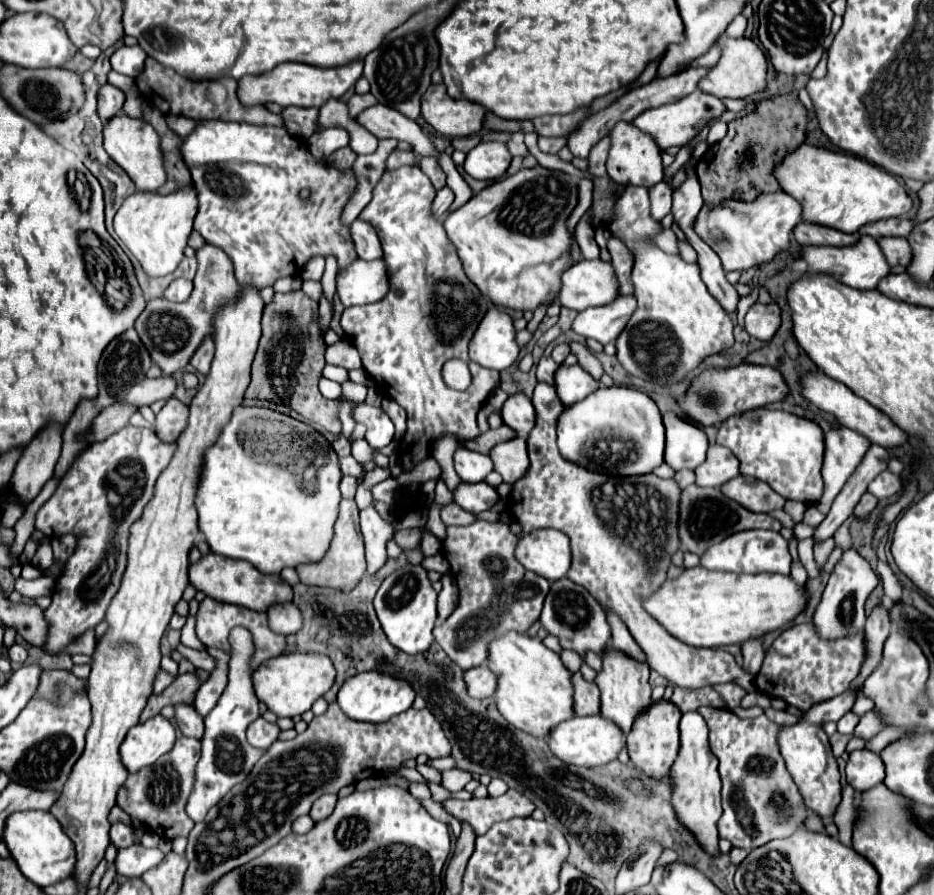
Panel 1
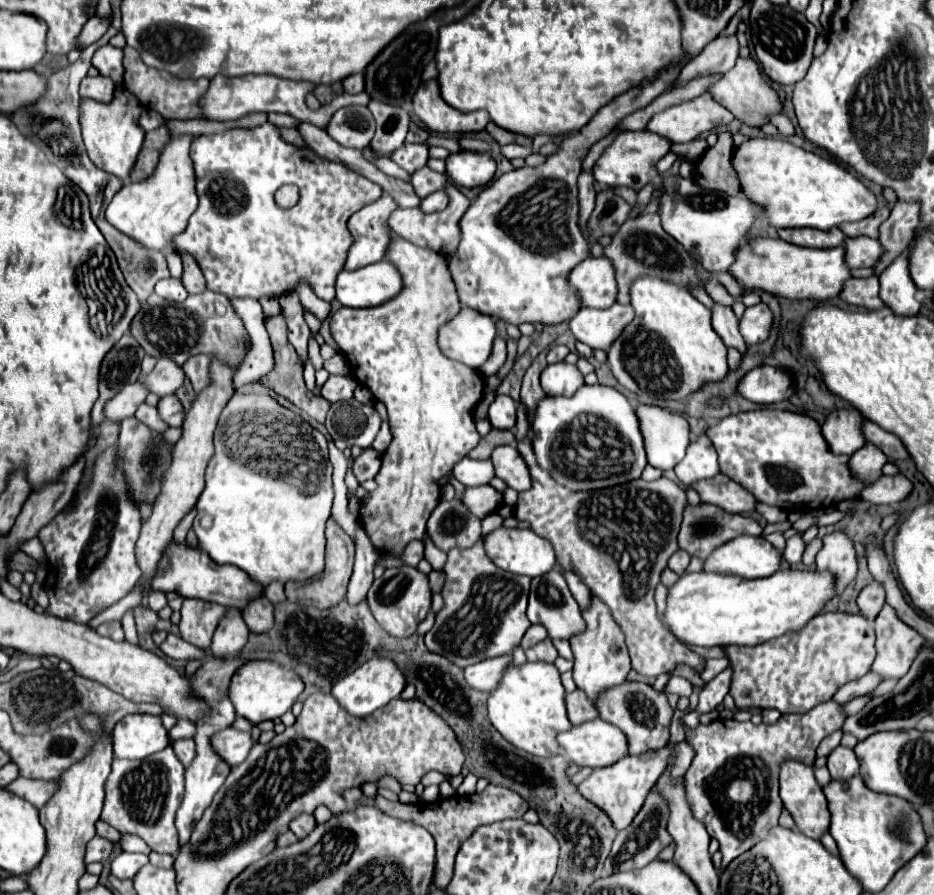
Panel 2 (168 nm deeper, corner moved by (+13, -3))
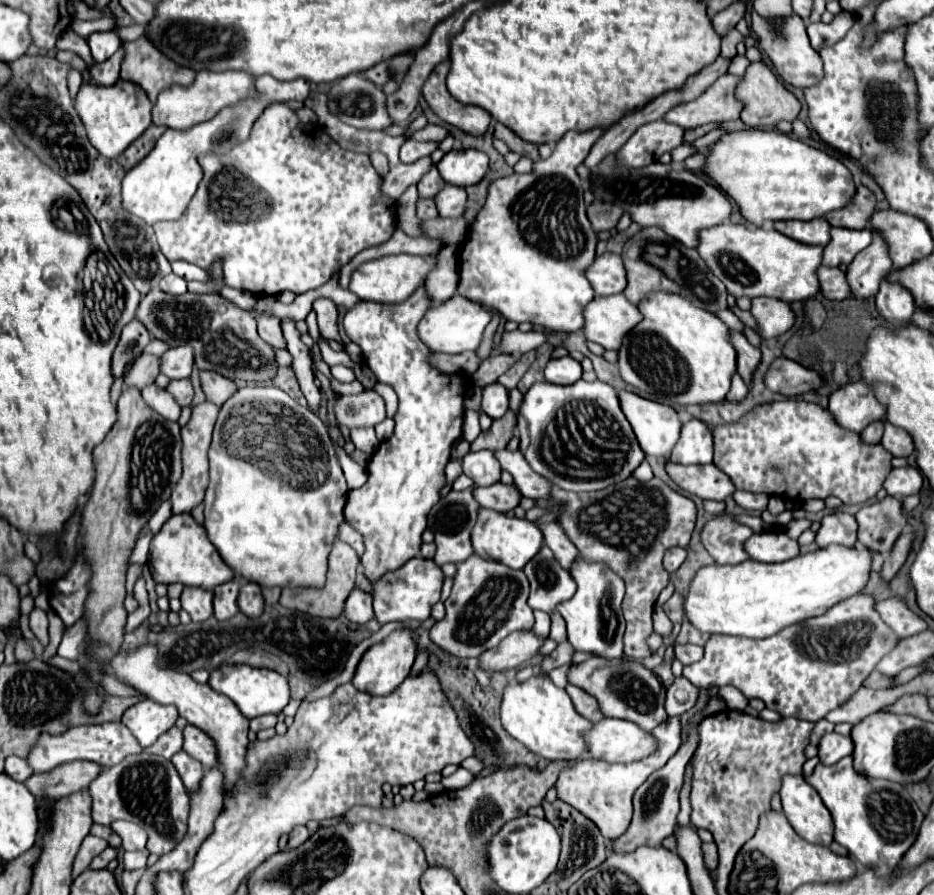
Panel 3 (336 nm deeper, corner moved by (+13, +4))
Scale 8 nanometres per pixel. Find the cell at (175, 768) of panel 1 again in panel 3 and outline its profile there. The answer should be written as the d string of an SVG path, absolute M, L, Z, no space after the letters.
M148 753L126 757L126 761L104 769L88 789L92 797L92 821L98 825L110 825L116 819L126 819L144 827L148 833L150 853L170 853L186 835L190 797L172 761L166 761L164 757Z

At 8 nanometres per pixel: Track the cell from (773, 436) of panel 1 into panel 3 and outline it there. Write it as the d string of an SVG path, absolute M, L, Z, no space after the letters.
M786 399L764 403L754 407L736 423L714 427L714 465L730 477L736 489L776 495L796 503L812 497L826 499L830 495L838 497L844 505L866 503L882 489L884 479L892 471L890 461L892 455L882 445L864 443L858 433L842 429L828 409L822 409L820 405L808 401Z

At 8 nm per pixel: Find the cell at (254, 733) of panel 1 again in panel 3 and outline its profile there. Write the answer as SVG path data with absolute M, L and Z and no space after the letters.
M186 725L182 733L184 733L184 747L182 749L190 757L200 761L204 769L212 769L218 765L214 741L206 733L202 733L198 727L192 727L192 725Z

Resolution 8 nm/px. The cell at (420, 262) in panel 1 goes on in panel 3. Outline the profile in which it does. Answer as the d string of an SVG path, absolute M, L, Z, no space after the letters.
M422 287L404 303L384 305L362 301L348 309L344 317L344 329L348 337L362 347L366 365L380 383L396 391L400 401L394 415L394 435L378 445L368 463L368 481L360 489L348 491L344 507L344 519L364 537L366 551L360 563L370 583L420 553L420 535L426 529L426 515L436 501L440 501L438 491L446 485L444 467L450 461L452 445L462 435L462 401L468 381L464 377L438 373L438 369L430 367L428 355L432 351L418 341L416 333L418 321L426 309L430 309L430 303Z

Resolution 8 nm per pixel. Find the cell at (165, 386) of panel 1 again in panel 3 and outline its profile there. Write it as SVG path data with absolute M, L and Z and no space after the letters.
M190 345L172 347L162 355L162 373L170 379L184 379L190 377L194 367L194 351Z

